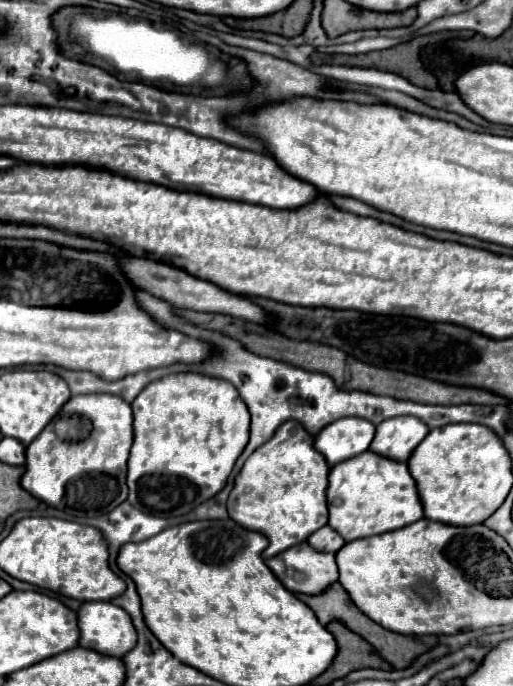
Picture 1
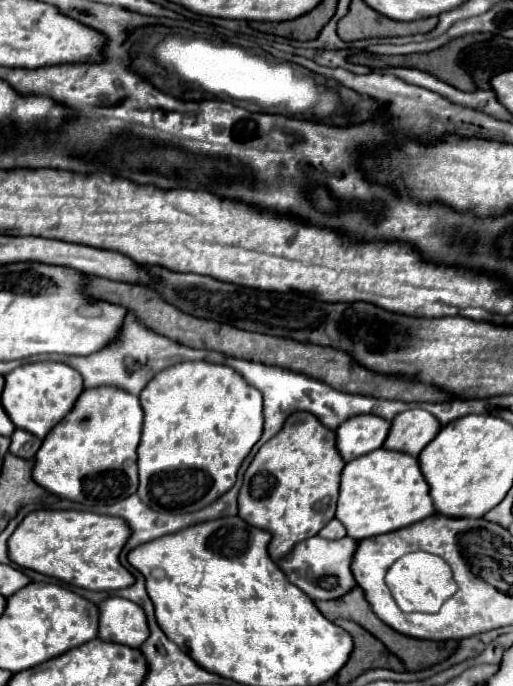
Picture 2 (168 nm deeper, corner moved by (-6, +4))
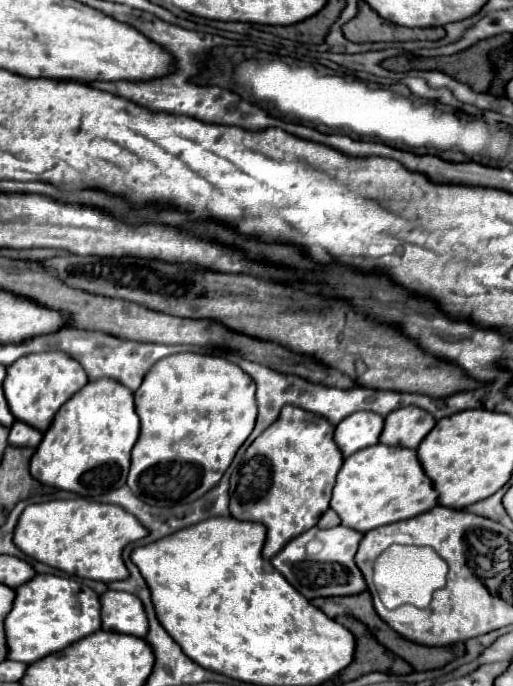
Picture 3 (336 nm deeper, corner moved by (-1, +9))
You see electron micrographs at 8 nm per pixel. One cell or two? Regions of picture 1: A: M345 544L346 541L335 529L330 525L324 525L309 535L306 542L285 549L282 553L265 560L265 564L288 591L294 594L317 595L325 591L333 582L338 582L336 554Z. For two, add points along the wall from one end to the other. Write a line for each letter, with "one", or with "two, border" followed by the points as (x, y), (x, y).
A: two, border (305, 542), (317, 550), (336, 553)

